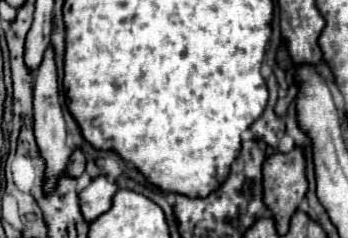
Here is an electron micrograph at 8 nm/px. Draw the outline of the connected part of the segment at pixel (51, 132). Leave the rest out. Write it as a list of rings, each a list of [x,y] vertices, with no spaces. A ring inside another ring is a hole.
[[[53,46],[45,50],[43,62],[35,70],[35,84],[33,84],[33,110],[35,110],[35,140],[49,166],[49,174],[61,174],[69,162],[71,150],[65,146],[65,118],[59,104],[59,78],[57,78],[57,64]]]

